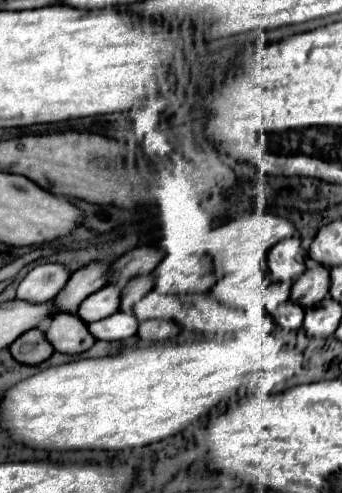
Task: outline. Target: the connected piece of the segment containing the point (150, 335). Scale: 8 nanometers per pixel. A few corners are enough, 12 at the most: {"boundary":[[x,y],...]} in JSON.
{"boundary":[[147,320],[139,324],[139,338],[163,342],[179,334],[169,320]]}

